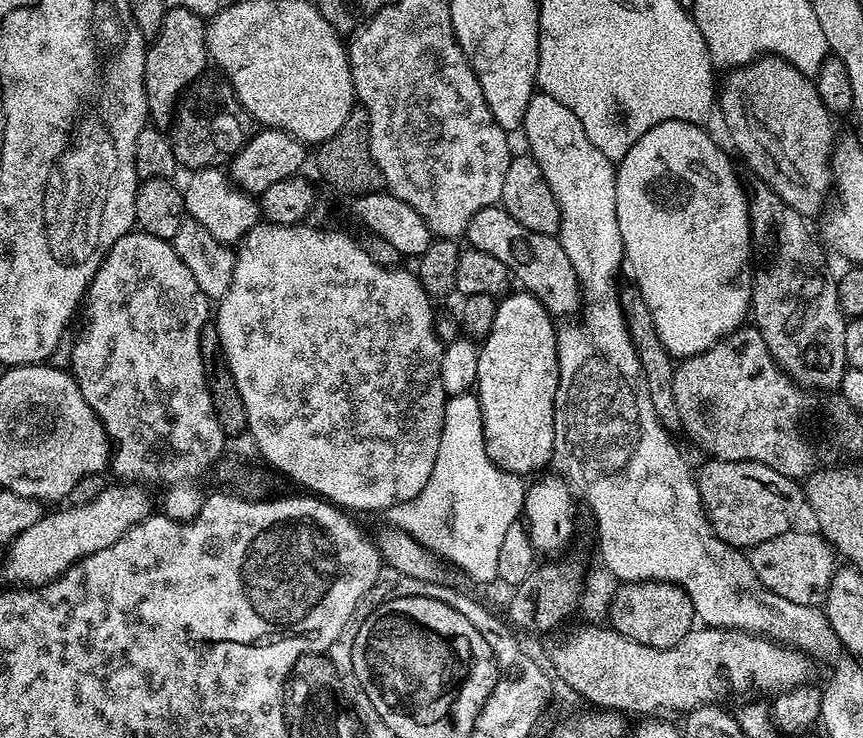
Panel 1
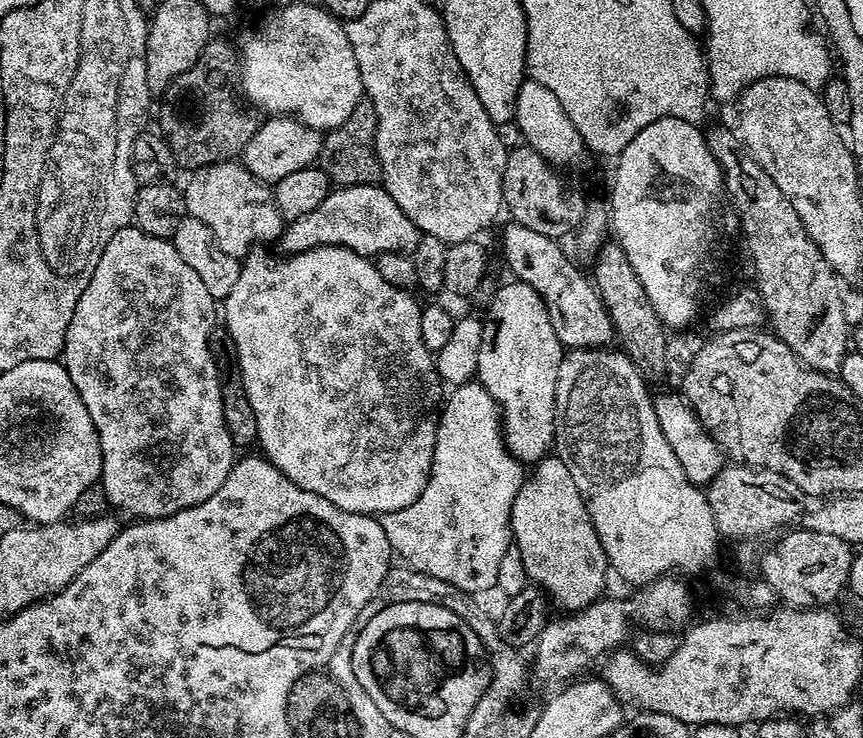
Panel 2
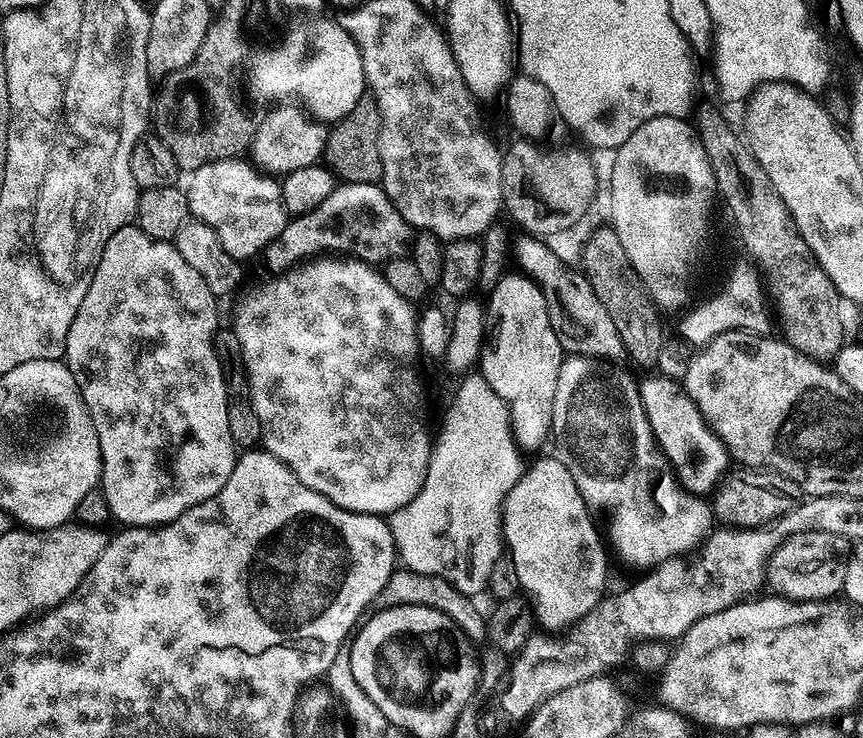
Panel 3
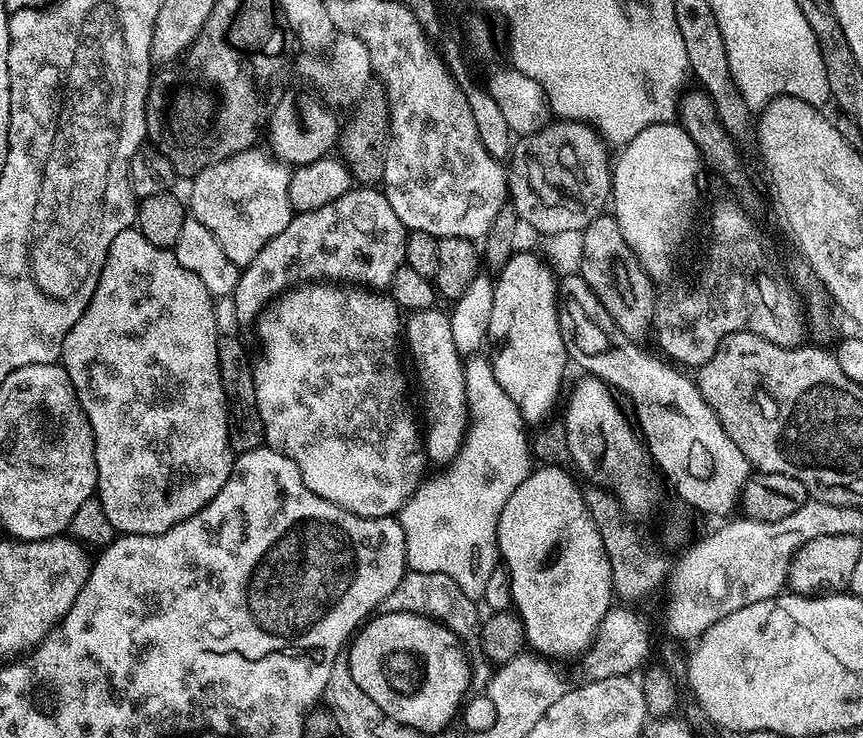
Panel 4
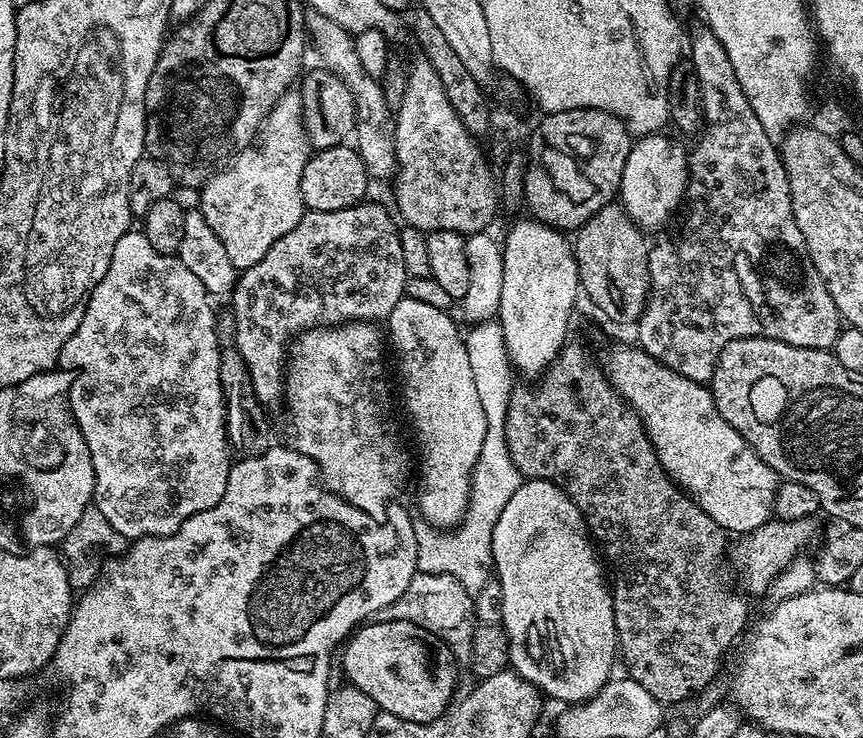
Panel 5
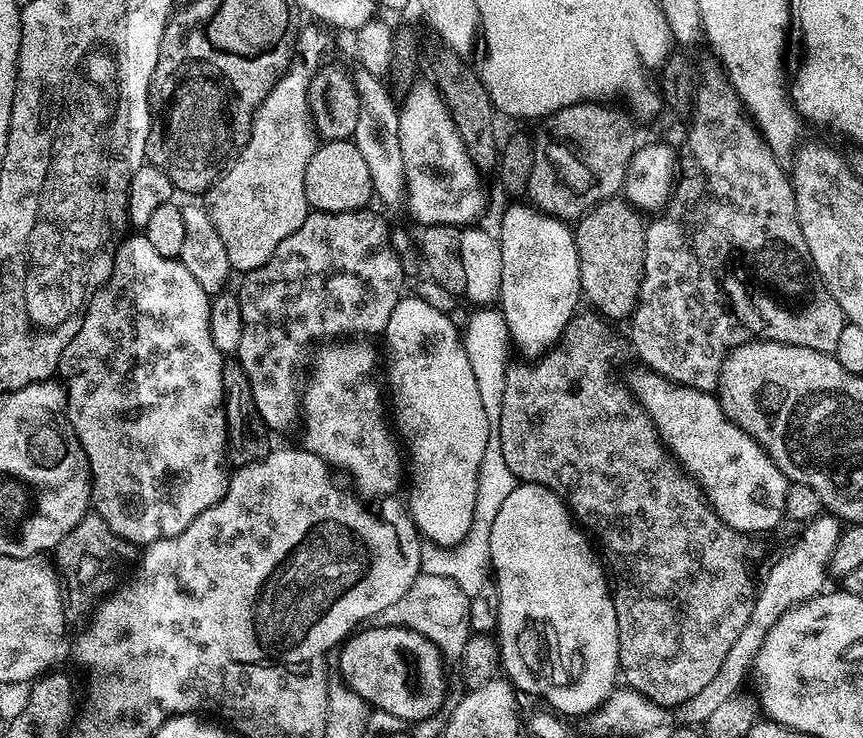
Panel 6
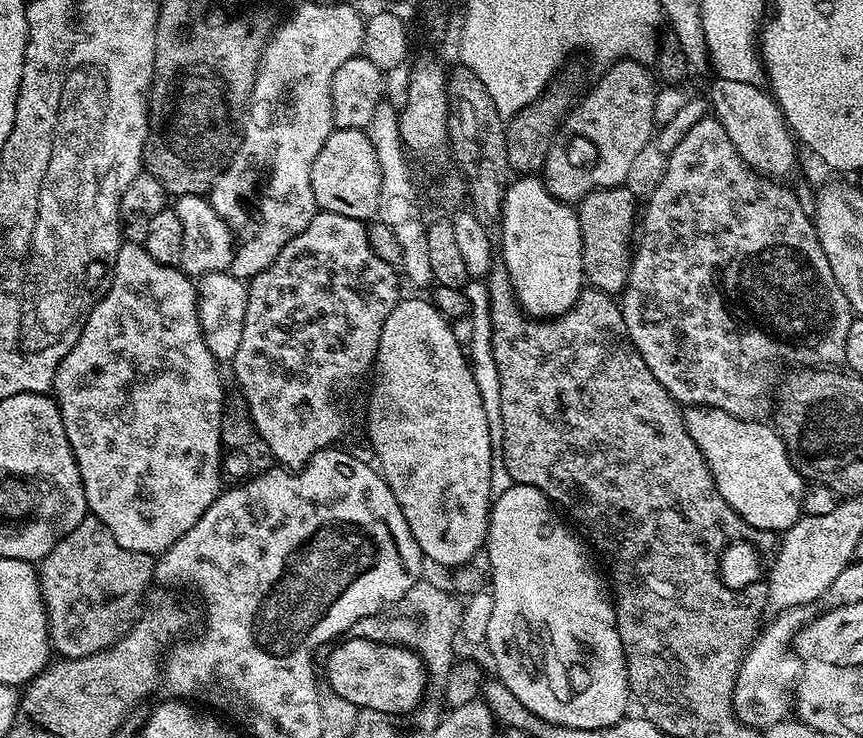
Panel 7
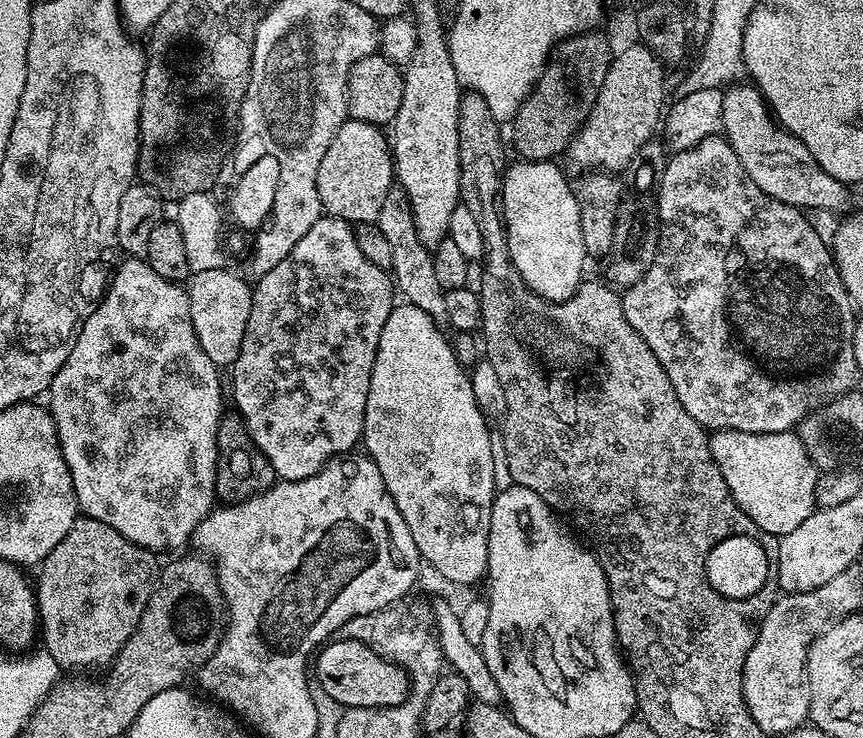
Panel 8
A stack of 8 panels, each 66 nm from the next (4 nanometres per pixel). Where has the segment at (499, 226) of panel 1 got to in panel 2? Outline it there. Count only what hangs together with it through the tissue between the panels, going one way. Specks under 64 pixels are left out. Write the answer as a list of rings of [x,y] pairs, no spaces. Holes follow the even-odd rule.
[[[508,222],[500,236],[500,248],[509,270],[516,275],[513,277],[519,283],[531,286],[544,299],[550,314],[550,326],[554,326],[554,334],[558,334],[558,342],[565,349],[611,345],[614,340],[612,319],[600,301],[596,285],[576,269],[575,262],[556,244],[559,243],[553,237],[538,234],[538,230],[526,230],[526,226],[515,222]]]

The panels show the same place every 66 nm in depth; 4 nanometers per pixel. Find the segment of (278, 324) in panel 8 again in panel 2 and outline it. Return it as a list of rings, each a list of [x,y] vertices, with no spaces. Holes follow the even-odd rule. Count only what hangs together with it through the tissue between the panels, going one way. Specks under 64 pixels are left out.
[[[375,184],[354,185],[349,188],[333,187],[328,197],[318,206],[318,210],[310,210],[303,218],[287,221],[280,233],[278,247],[281,253],[305,252],[311,248],[321,248],[324,244],[349,248],[359,256],[375,258],[387,252],[403,252],[412,254],[420,242],[422,233],[406,214],[402,214],[402,206],[390,198],[390,194],[382,186]]]

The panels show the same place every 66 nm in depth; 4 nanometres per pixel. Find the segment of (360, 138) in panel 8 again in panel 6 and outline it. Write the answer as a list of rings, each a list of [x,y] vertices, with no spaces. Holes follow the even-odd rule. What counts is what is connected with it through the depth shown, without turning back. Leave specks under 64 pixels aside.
[[[351,139],[321,143],[306,166],[306,198],[309,209],[318,212],[358,212],[373,203],[369,167]]]

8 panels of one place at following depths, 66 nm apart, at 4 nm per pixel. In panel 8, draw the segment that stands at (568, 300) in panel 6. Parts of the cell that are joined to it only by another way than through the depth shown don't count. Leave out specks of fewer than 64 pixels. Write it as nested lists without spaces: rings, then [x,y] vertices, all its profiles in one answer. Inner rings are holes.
[[[550,160],[515,163],[509,163],[502,176],[502,215],[508,253],[533,294],[547,300],[565,300],[576,292],[585,275],[586,253],[576,193],[573,185],[568,185],[559,163]]]

